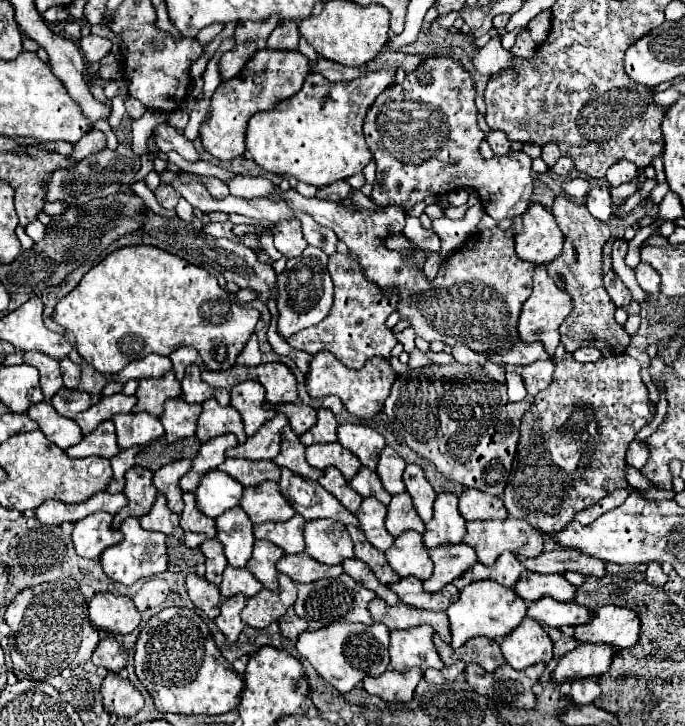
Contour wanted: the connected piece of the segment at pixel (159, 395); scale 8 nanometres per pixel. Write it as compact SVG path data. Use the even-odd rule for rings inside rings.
M168 371L158 379L142 379L136 391L138 403L132 411L146 411L154 417L160 417L164 411L164 403L172 397L180 397L182 389L174 377L174 371Z

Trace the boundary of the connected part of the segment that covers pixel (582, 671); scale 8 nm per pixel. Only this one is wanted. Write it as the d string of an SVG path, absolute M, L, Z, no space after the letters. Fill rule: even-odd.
M582 643L558 661L558 665L552 673L552 679L562 683L566 679L600 677L604 671L610 669L614 653L616 653L616 649L610 645Z

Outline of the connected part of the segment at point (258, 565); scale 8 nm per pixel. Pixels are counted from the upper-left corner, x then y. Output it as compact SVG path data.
M268 541L254 543L254 553L252 553L252 559L248 561L248 569L270 591L278 589L276 563L282 555L284 555L284 551L280 547L276 547L274 543L268 543Z

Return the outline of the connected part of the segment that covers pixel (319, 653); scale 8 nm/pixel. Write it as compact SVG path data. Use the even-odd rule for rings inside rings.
M334 623L318 631L304 631L296 641L296 649L332 687L350 691L366 675L378 677L388 669L388 639L390 631L382 623Z

